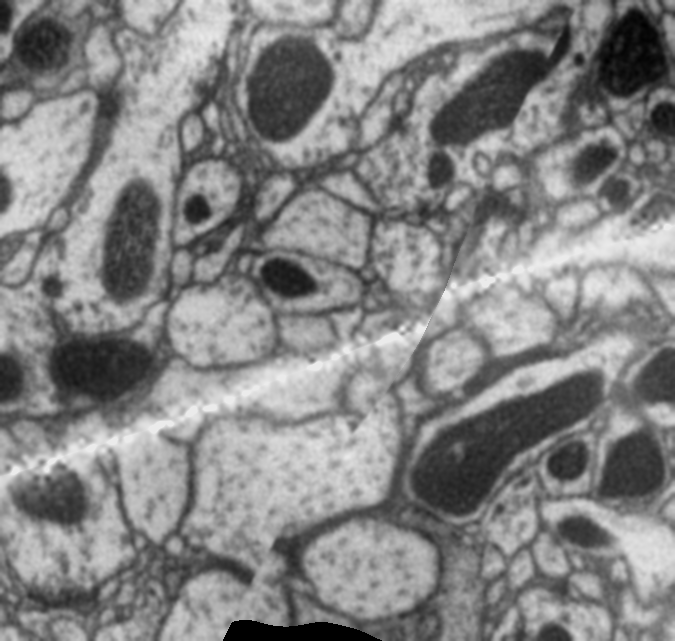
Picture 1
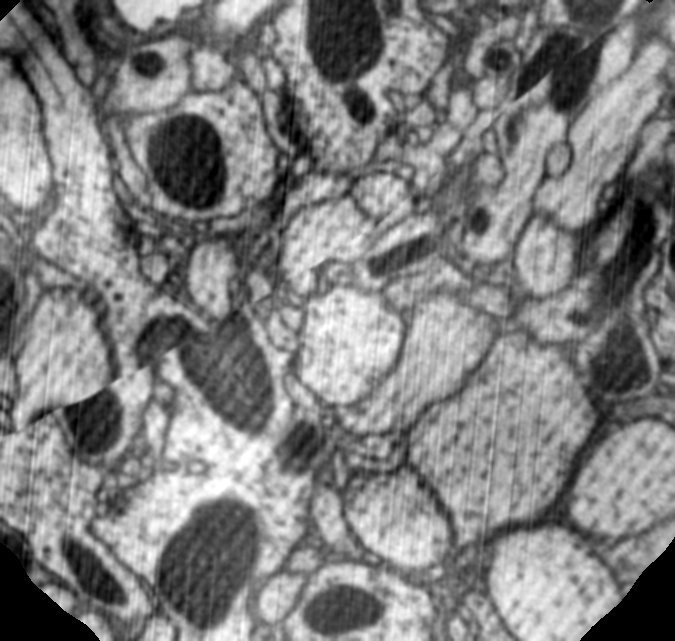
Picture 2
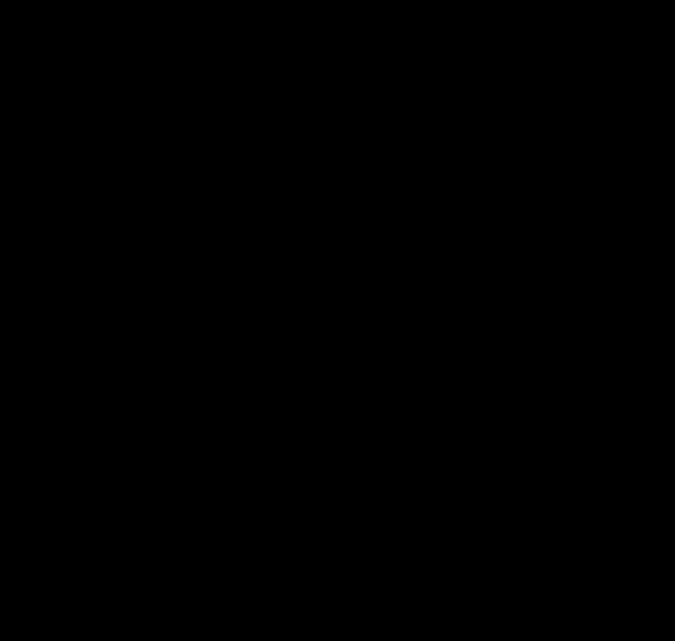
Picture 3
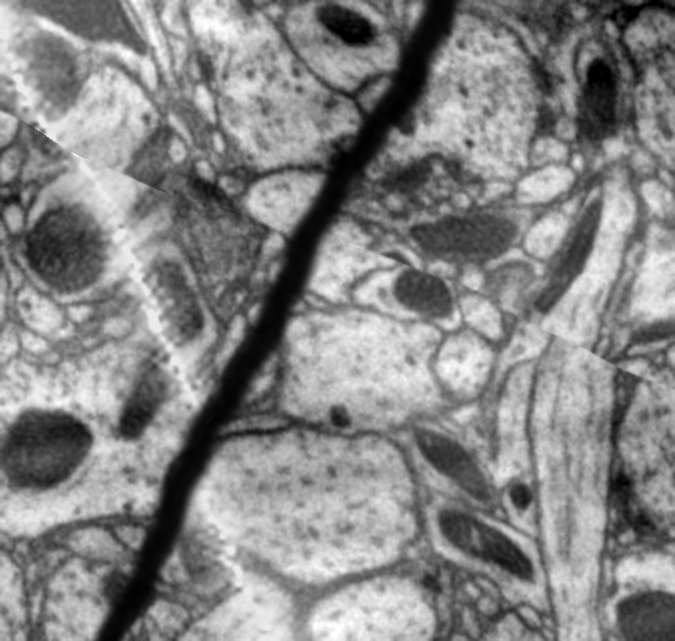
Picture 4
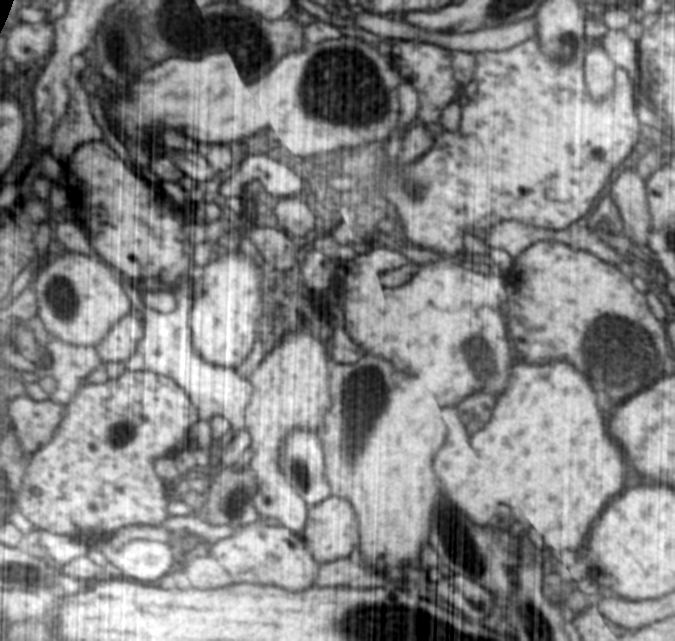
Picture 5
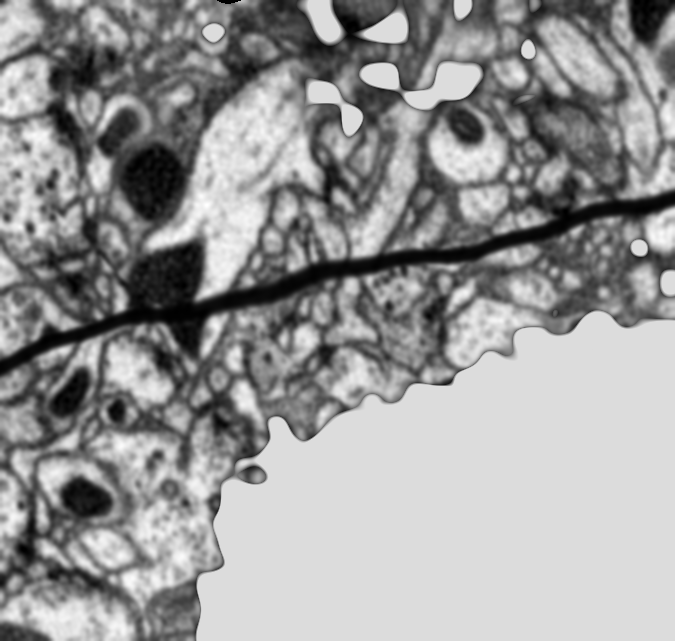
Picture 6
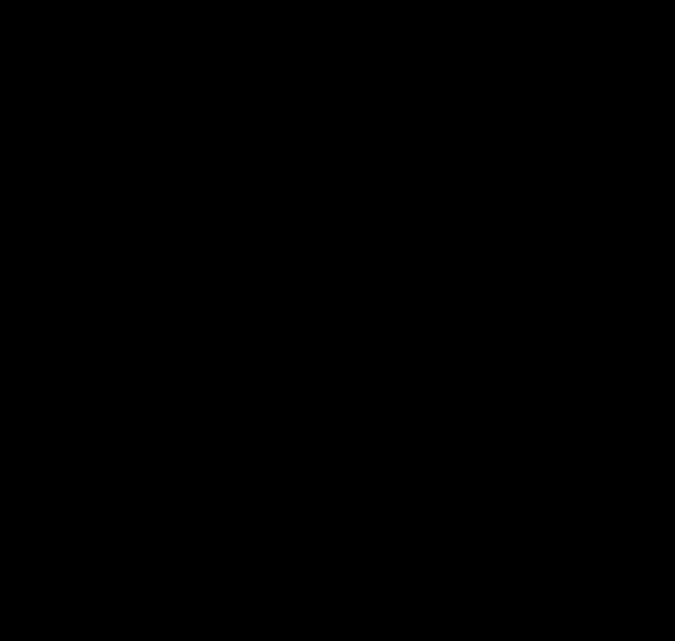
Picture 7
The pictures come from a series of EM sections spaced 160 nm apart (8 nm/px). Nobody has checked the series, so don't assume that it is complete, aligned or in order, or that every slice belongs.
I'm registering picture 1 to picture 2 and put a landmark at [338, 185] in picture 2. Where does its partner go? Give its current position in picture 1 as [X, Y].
[383, 207]

